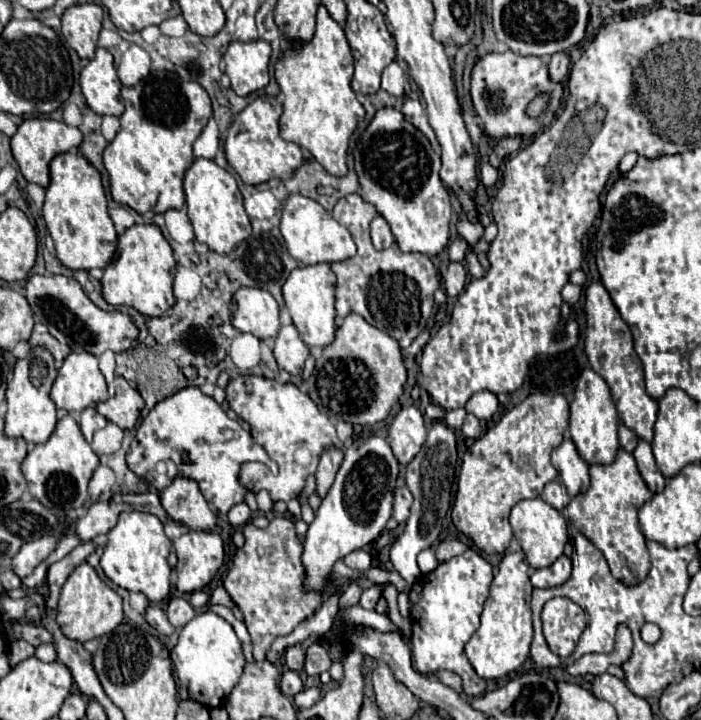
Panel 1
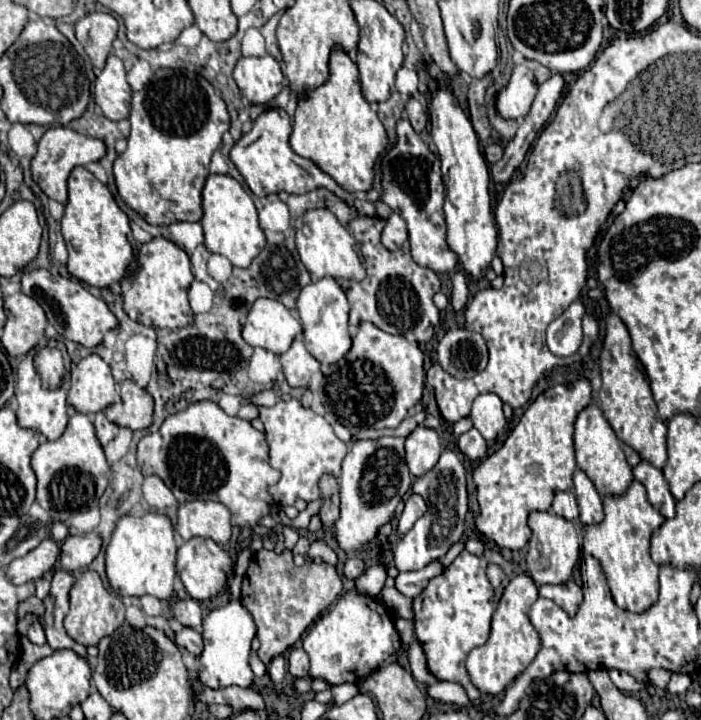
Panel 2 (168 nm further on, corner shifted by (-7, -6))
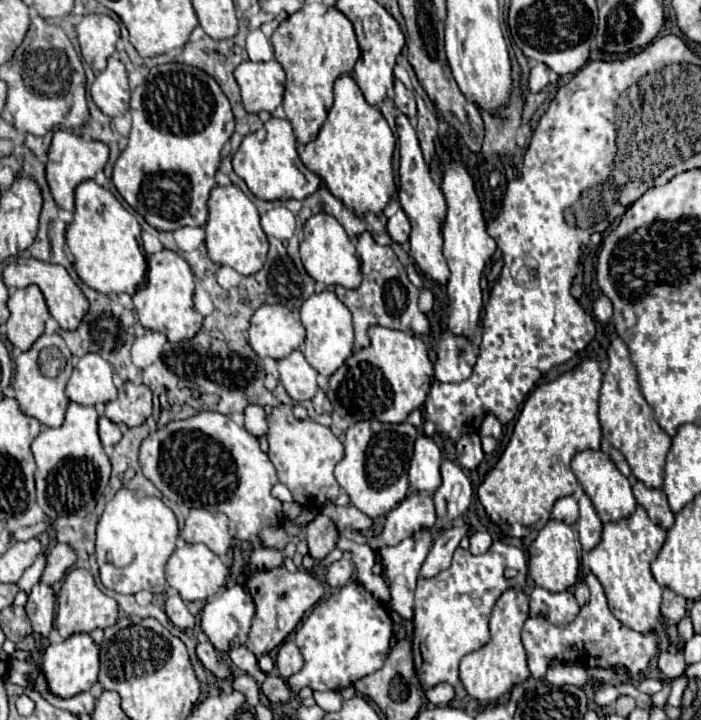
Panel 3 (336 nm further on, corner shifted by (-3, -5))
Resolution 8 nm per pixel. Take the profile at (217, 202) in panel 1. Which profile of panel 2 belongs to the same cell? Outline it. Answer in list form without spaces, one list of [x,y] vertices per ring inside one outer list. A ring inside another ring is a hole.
[[[210,174],[204,186],[204,216],[202,216],[202,228],[204,228],[204,244],[210,252],[226,256],[234,266],[248,268],[266,246],[266,236],[258,224],[258,214],[252,198],[246,194],[246,190],[240,186],[238,180],[224,174]]]

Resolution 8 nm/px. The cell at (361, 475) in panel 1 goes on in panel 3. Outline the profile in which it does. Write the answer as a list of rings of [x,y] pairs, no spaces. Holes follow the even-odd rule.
[[[356,423],[346,431],[346,441],[344,441],[344,459],[336,465],[334,477],[338,485],[348,493],[350,505],[366,513],[368,517],[376,519],[380,515],[386,515],[390,509],[394,509],[408,491],[408,465],[414,449],[414,439],[418,437],[416,427],[410,423],[400,423],[400,425],[390,425],[390,423]]]

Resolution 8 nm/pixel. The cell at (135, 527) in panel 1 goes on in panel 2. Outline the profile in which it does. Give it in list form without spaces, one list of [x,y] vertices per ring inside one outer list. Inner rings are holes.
[[[146,512],[144,516],[122,516],[106,548],[106,576],[110,588],[120,596],[156,596],[170,598],[176,578],[176,542],[174,526],[166,514]]]

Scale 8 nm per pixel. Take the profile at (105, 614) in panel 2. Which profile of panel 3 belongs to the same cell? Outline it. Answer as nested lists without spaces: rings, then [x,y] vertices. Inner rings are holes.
[[[72,569],[66,575],[62,589],[58,593],[58,615],[56,615],[54,625],[60,637],[68,639],[70,635],[76,635],[76,633],[90,633],[94,629],[106,629],[106,627],[112,627],[116,619],[118,619],[118,603],[96,587],[92,573],[88,569]]]

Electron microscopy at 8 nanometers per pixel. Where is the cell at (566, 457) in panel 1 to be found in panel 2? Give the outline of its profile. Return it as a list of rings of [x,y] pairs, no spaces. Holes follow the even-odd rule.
[[[578,470],[574,474],[574,490],[576,490],[576,500],[580,506],[580,524],[598,524],[602,522],[604,508],[602,508],[602,496],[590,482],[590,478]]]

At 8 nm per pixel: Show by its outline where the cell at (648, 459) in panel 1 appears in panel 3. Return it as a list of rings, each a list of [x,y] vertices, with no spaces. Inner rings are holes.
[[[634,481],[632,483],[632,489],[634,489],[634,497],[638,501],[638,505],[642,505],[648,513],[648,517],[664,527],[664,529],[670,529],[672,523],[674,523],[674,513],[672,509],[668,507],[668,501],[666,501],[666,493],[662,489],[654,489],[654,487],[646,487],[642,481]]]

